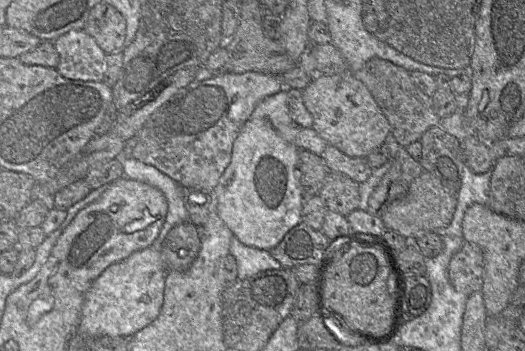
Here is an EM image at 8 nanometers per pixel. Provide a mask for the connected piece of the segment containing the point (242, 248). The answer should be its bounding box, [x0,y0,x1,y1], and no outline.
[229,237,282,280]

